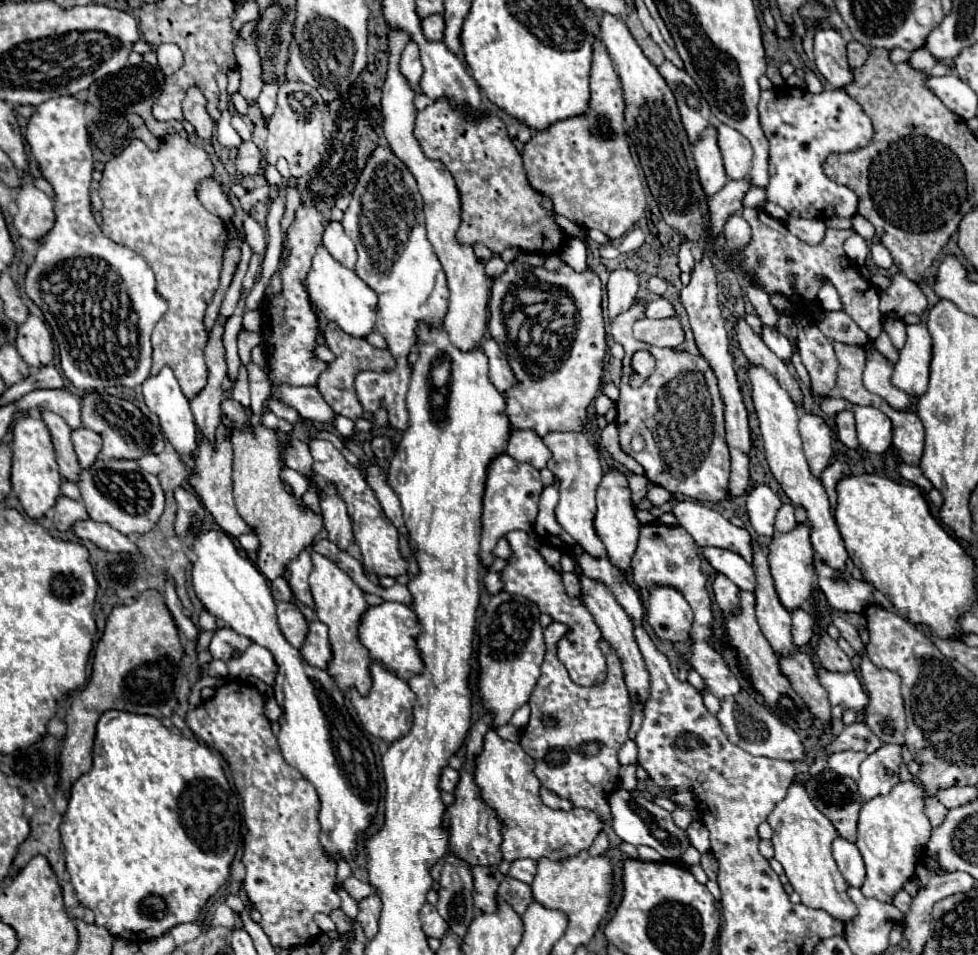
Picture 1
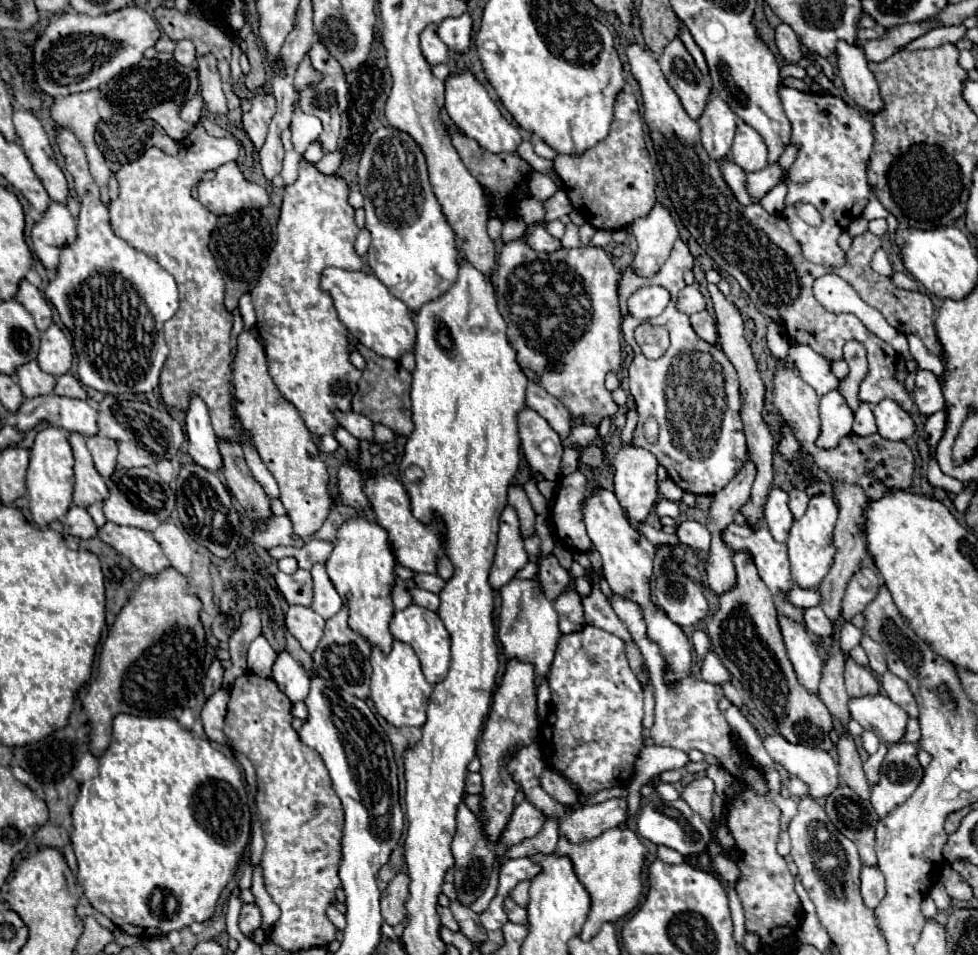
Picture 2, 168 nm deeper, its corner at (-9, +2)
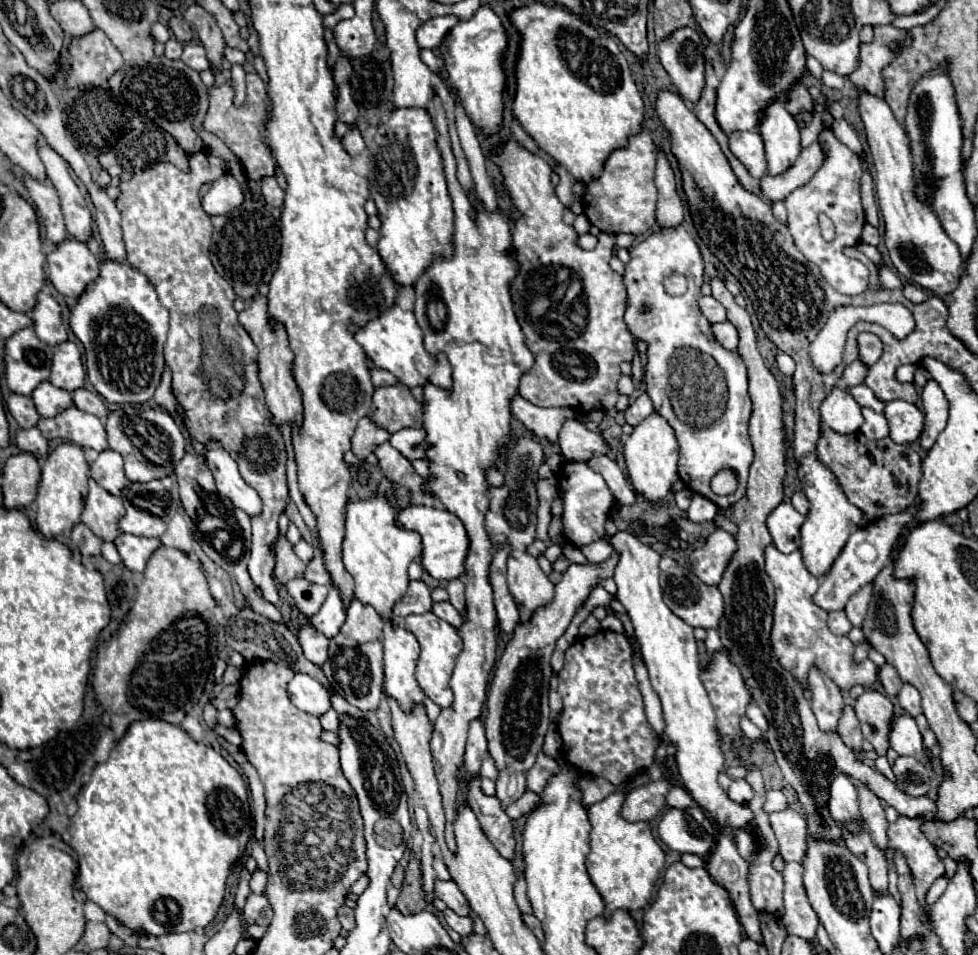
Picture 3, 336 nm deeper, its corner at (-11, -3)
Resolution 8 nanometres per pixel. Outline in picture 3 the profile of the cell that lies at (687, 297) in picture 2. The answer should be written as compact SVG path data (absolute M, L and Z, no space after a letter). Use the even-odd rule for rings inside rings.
M702 296L700 298L700 310L702 314L714 324L714 322L726 322L726 308L712 296Z

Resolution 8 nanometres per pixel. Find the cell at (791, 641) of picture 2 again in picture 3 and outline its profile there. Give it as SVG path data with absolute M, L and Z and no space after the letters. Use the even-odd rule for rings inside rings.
M812 668L808 678L812 690L812 712L818 720L818 726L826 732L836 732L842 706L846 706L840 688L834 686L834 682L818 668Z

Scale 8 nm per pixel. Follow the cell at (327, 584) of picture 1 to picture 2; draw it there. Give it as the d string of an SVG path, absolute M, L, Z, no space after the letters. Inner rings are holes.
M350 519L338 529L336 547L326 561L326 573L328 573L334 589L344 599L344 605L350 611L348 627L354 633L358 633L360 637L364 637L370 643L370 647L384 649L384 653L388 653L388 649L392 649L392 641L394 641L388 631L388 621L394 613L394 605L392 605L392 597L390 597L390 589L394 585L394 567L396 567L396 561L394 561L394 555L388 547L388 533L380 525L370 523L366 519Z

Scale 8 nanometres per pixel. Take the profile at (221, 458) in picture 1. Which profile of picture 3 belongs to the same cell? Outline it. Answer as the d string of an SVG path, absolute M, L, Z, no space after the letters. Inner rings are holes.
M300 540L300 542L294 546L294 552L296 552L296 556L298 556L304 564L308 564L308 562L314 558L314 548L312 548L310 544L306 544L304 540Z

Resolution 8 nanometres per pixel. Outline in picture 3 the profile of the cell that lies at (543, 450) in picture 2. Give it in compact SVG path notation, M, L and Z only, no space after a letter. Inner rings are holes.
M516 394L510 402L512 414L538 438L542 440L558 440L558 432L562 428L562 422L574 420L578 414L570 408L540 408L532 402L526 402L520 394Z

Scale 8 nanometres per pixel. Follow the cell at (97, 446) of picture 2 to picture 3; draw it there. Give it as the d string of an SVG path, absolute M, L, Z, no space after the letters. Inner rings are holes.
M104 450L98 454L96 462L90 464L90 474L92 478L110 494L120 496L122 494L122 486L126 486L126 476L124 476L124 468L122 468L122 456L114 450Z

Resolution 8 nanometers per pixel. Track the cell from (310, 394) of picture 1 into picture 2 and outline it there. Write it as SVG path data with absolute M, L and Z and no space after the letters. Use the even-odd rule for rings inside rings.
M348 411L348 413L336 413L336 421L340 421L340 425L350 433L354 435L356 439L372 439L374 431L372 431L372 421L366 419L364 415L358 415L354 411Z

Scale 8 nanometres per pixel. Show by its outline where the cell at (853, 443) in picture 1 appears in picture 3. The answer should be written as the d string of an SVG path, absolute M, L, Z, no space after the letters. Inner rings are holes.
M862 408L862 414L864 414L864 424L860 428L860 432L870 438L870 440L880 440L880 438L886 438L888 436L888 422L884 418L884 414L878 414L870 408Z

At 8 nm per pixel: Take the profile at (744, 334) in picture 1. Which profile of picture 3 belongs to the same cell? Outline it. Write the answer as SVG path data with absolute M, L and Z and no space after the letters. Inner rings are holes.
M822 424L822 438L818 440L818 458L834 470L848 500L870 518L880 518L904 512L918 496L918 482L922 478L920 456L908 444L898 446L892 438L868 440L864 434L838 434Z

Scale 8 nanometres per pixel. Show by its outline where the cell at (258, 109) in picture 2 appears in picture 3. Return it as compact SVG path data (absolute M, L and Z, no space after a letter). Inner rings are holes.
M256 72L246 74L246 88L248 88L248 98L242 106L234 104L234 86L232 82L226 82L222 86L216 86L216 96L208 96L210 100L210 108L206 114L206 120L202 122L202 128L220 136L226 146L240 158L246 176L250 180L260 182L266 176L272 176L276 170L276 162L270 154L270 150L264 146L264 138L262 138L262 128L266 122L266 84L262 82L262 78Z

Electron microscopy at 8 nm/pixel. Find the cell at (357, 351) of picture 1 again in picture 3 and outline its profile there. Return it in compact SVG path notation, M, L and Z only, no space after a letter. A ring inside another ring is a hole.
M396 384L392 388L378 388L372 402L372 418L388 432L402 428L422 428L422 406L410 394L410 388Z

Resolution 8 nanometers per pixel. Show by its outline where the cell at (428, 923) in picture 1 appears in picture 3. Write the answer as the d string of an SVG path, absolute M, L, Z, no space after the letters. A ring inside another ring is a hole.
M446 908L442 914L444 914L448 926L450 926L454 932L458 932L460 936L468 936L468 934L472 934L472 930L474 930L474 922L472 922L470 916L458 916L458 914L454 914L454 910L450 910L450 908Z

